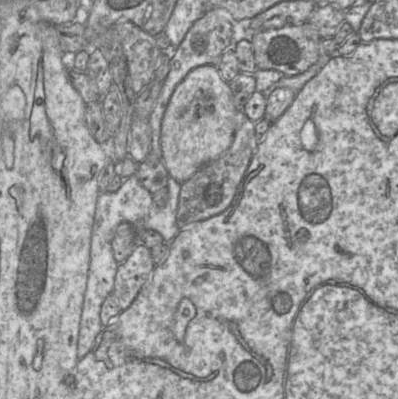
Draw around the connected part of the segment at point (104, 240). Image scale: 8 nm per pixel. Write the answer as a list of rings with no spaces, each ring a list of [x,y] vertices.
[[[132,175],[128,178],[125,178],[123,184],[118,189],[118,191],[113,193],[109,192],[100,193],[97,199],[94,224],[92,228],[89,275],[83,300],[80,329],[78,336],[77,356],[79,359],[83,358],[92,349],[97,335],[102,330],[103,325],[101,324],[100,319],[101,307],[106,297],[111,295],[112,292],[114,291],[114,280],[119,264],[114,259],[111,242],[118,225],[123,222],[130,223],[136,228],[137,237],[138,237],[138,229],[155,230],[163,237],[164,239],[163,243],[170,243],[179,232],[180,229],[177,226],[176,216],[177,216],[177,208],[178,208],[181,184],[178,181],[176,181],[173,177],[169,176],[167,187],[168,187],[168,201],[166,205],[162,208],[157,207],[153,203],[152,193],[150,193],[145,187],[141,185],[136,175]]]

